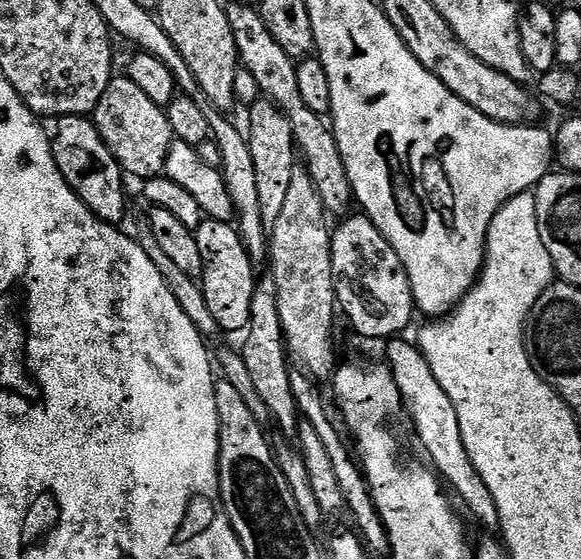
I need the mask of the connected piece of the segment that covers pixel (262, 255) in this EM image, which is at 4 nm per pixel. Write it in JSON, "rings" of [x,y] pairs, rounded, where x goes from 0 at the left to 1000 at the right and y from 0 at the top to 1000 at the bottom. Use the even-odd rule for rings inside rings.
{"rings":[[[372,191],[355,193],[361,247],[370,252],[380,270],[380,295],[384,322],[394,338],[394,352],[401,352],[404,369],[403,397],[408,401],[411,426],[418,429],[418,442],[439,474],[458,472],[463,463],[463,417],[449,403],[449,367],[442,361],[442,315],[435,297],[435,274],[429,274],[425,243],[396,220],[392,208]]]}

